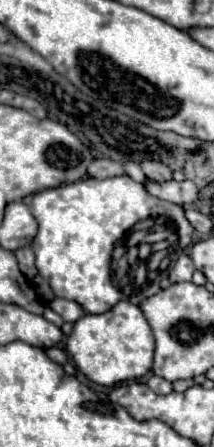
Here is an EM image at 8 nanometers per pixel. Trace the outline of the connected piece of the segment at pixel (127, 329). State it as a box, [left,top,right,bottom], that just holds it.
[66,302,154,386]

